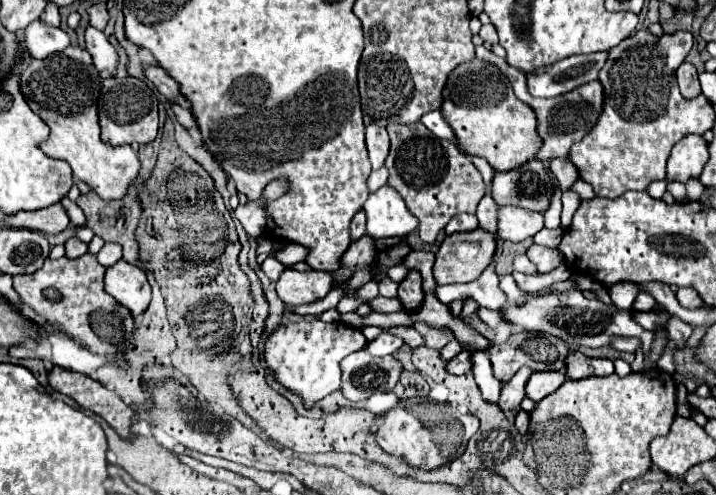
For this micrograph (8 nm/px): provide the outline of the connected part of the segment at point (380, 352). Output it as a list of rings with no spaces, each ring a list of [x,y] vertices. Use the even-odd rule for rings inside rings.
[[[382,331],[382,335],[376,337],[372,343],[368,343],[366,349],[368,349],[374,357],[384,357],[384,355],[394,353],[400,345],[402,345],[402,339],[400,339],[400,337],[394,337],[394,335]]]

